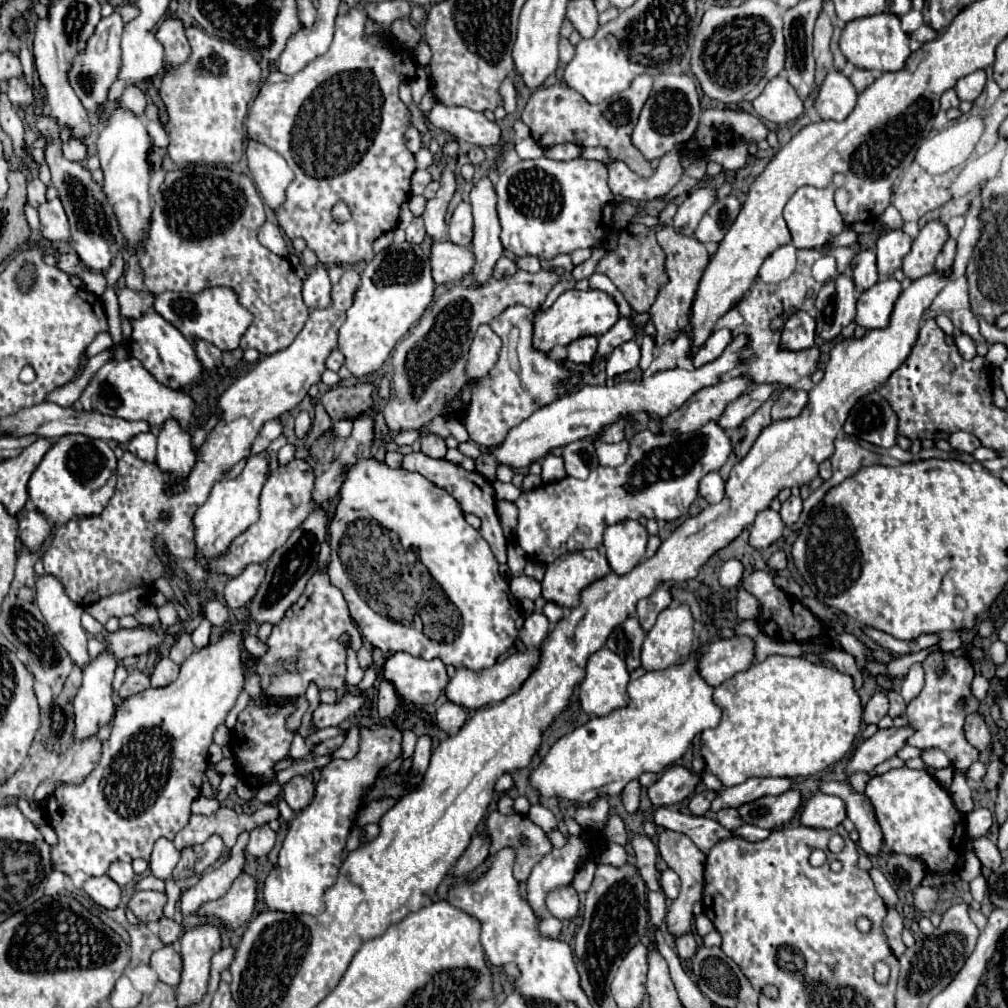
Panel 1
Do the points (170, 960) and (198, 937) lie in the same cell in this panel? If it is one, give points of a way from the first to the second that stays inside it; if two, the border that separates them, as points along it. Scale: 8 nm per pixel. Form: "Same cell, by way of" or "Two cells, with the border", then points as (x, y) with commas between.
Two cells, with the border (176, 988), (180, 984), (183, 969), (183, 959), (177, 947)

